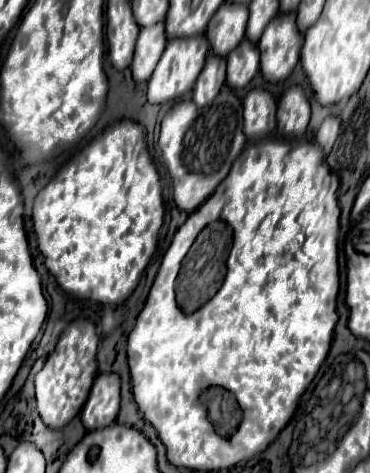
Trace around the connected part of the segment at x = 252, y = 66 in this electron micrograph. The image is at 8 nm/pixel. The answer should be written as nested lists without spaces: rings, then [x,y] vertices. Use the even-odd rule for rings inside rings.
[[[244,39],[244,43],[240,43],[240,47],[236,47],[236,51],[232,51],[232,55],[228,55],[228,71],[226,71],[226,83],[234,89],[244,87],[254,73],[258,71],[258,47]]]

